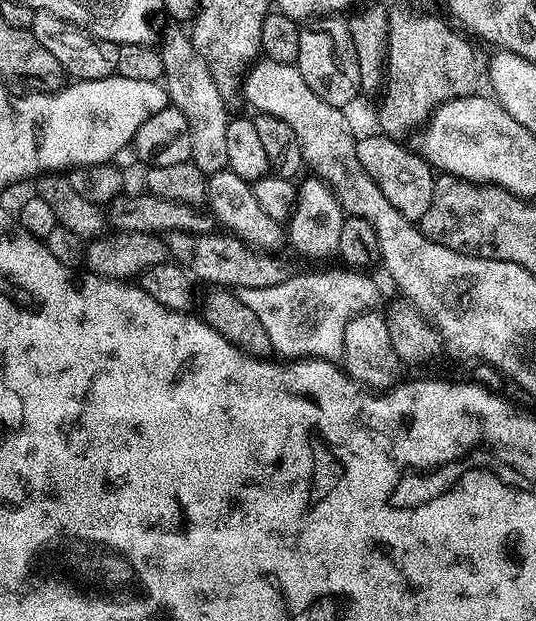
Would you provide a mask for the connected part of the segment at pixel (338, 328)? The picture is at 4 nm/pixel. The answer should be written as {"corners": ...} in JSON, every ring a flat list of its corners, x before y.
{"corners":[[339,268,340,270,324,270,321,274,300,274,291,276,284,283,278,284,280,290,308,290,308,298,316,298,316,290,324,290,324,338,320,334,304,334,300,338,300,330,296,330,296,338,284,338,284,310,272,310,272,302,268,302,268,294,260,294,260,311,257,314,266,328,266,332,274,335,274,350,278,355,281,350,316,350,316,346,324,346,324,358,340,360,344,356,344,333,346,324,356,314,371,311,372,306,380,298,380,290,372,278,367,278,367,273,351,268]]}

